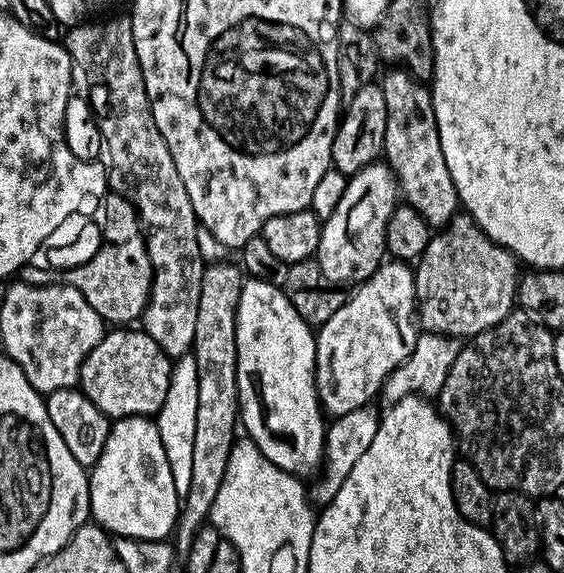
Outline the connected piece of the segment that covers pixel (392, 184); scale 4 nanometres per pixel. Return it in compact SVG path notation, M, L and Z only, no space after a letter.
M375 162L349 177L336 210L322 225L316 259L324 278L339 286L357 286L368 279L384 263L386 223L399 203L398 182L389 164Z

